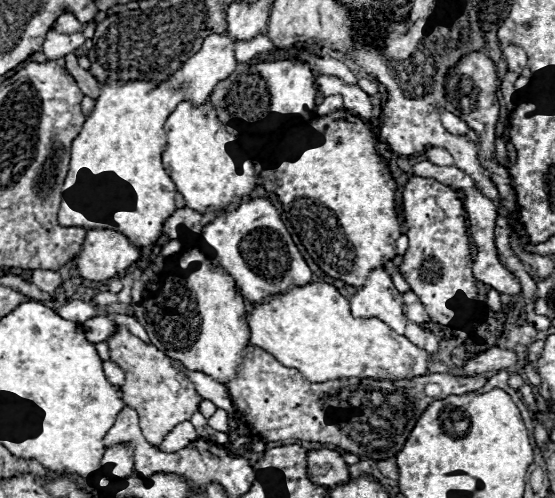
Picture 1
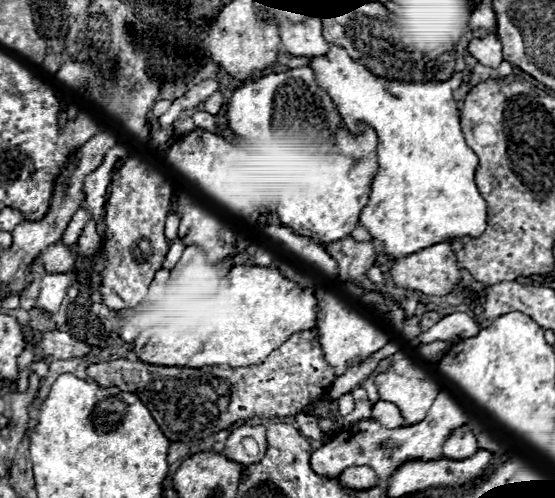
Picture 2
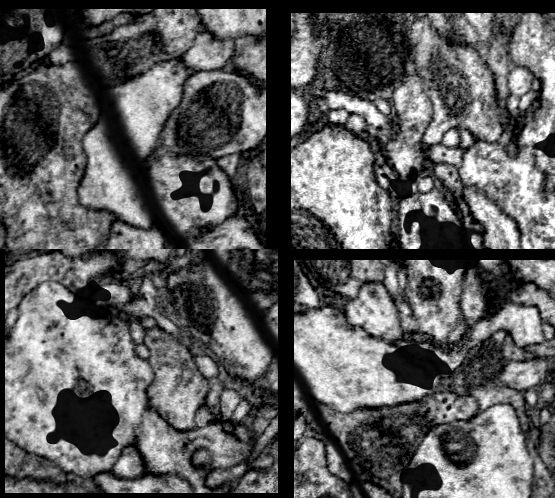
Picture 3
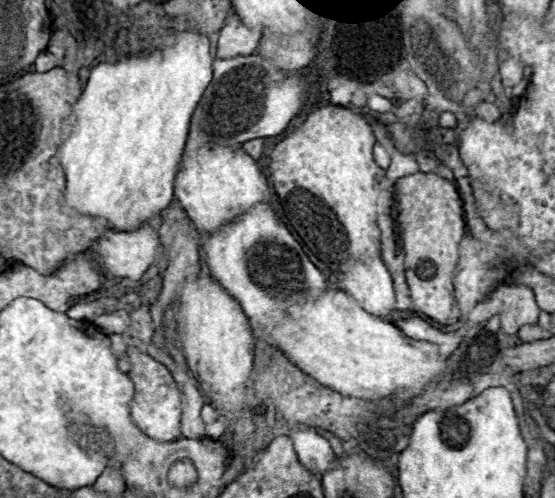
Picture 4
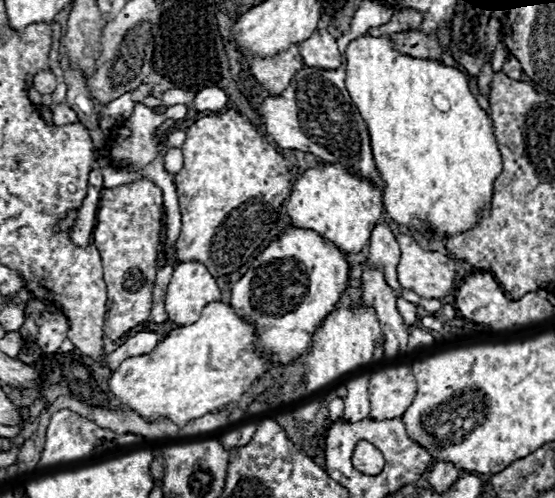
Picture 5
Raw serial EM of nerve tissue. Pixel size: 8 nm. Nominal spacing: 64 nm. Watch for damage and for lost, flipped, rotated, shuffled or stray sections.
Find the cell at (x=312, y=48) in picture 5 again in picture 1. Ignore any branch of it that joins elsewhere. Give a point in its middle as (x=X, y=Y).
(x=246, y=21)

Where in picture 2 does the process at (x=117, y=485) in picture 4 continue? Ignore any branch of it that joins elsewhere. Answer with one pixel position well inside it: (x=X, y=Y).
(x=460, y=444)

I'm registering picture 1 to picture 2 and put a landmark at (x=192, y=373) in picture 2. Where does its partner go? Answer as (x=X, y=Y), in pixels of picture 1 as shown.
(x=375, y=389)

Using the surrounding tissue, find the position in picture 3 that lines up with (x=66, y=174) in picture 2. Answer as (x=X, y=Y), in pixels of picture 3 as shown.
(x=506, y=218)

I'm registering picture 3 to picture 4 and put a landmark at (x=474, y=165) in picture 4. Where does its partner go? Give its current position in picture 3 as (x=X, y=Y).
(x=473, y=185)

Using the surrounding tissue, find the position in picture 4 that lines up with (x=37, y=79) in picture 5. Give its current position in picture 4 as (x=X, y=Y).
(x=519, y=73)

